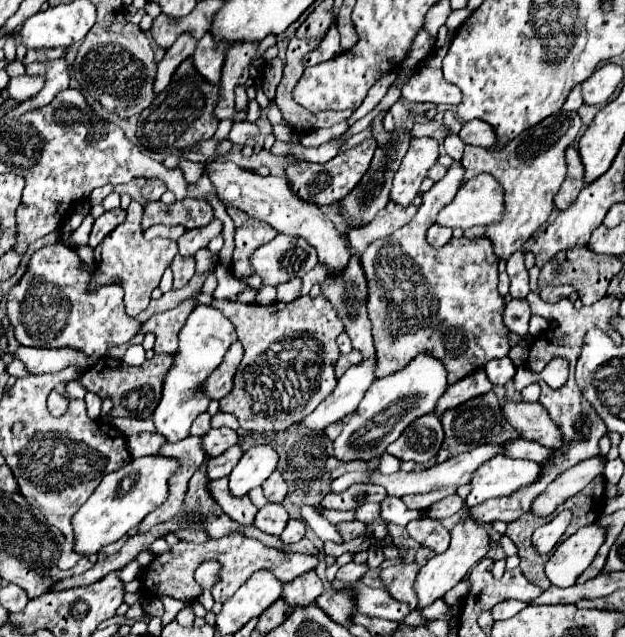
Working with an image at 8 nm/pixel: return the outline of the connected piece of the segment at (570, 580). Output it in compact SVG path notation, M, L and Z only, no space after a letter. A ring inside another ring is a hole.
M589 524L561 542L545 564L545 576L559 588L569 588L593 562L599 546L603 544L605 530Z

